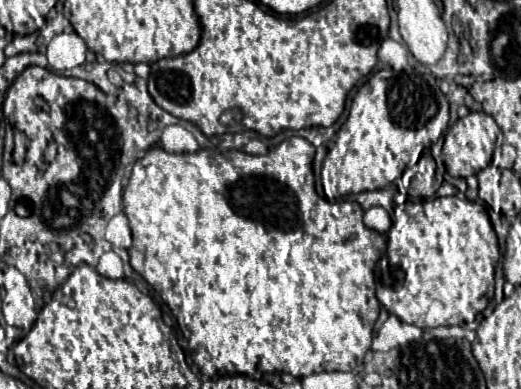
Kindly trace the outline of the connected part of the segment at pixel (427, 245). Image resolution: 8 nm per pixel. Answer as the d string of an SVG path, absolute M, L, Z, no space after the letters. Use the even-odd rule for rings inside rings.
M424 153L418 163L404 174L414 170L415 179L411 181L408 195L413 198L426 198L418 202L404 202L394 206L392 210L392 226L388 230L388 260L392 278L384 278L388 282L380 282L376 296L380 304L396 314L402 322L414 324L418 328L436 328L436 326L462 326L475 321L490 298L494 296L494 266L501 258L498 239L486 206L478 202L470 202L458 196L446 198L433 197L444 181L444 173L436 175L437 165L429 153Z

